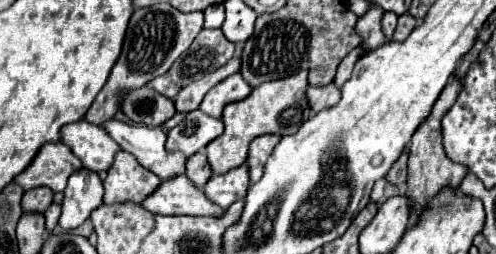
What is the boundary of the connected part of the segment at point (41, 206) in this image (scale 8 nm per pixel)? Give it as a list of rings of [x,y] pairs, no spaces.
[[[34,188],[26,190],[22,196],[22,208],[24,210],[34,210],[34,212],[44,212],[54,198],[54,192],[50,188]]]

